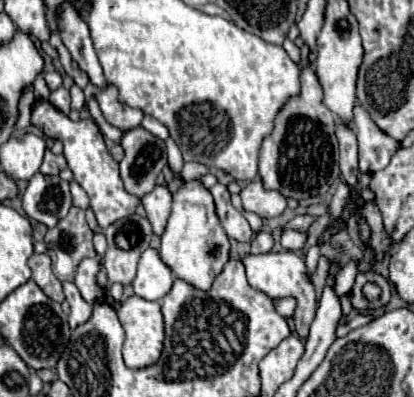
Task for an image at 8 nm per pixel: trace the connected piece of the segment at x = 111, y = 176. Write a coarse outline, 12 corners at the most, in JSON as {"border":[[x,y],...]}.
{"border":[[36,100],[32,124],[60,138],[102,228],[134,214],[94,120]]}

